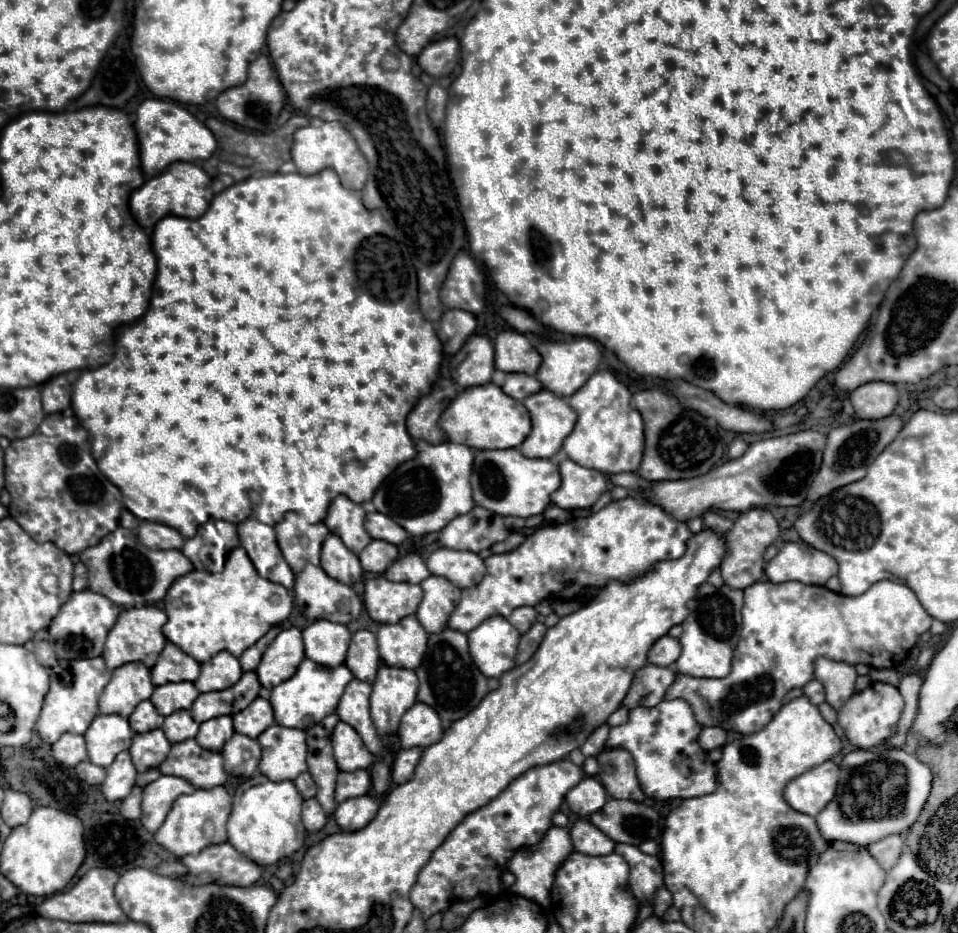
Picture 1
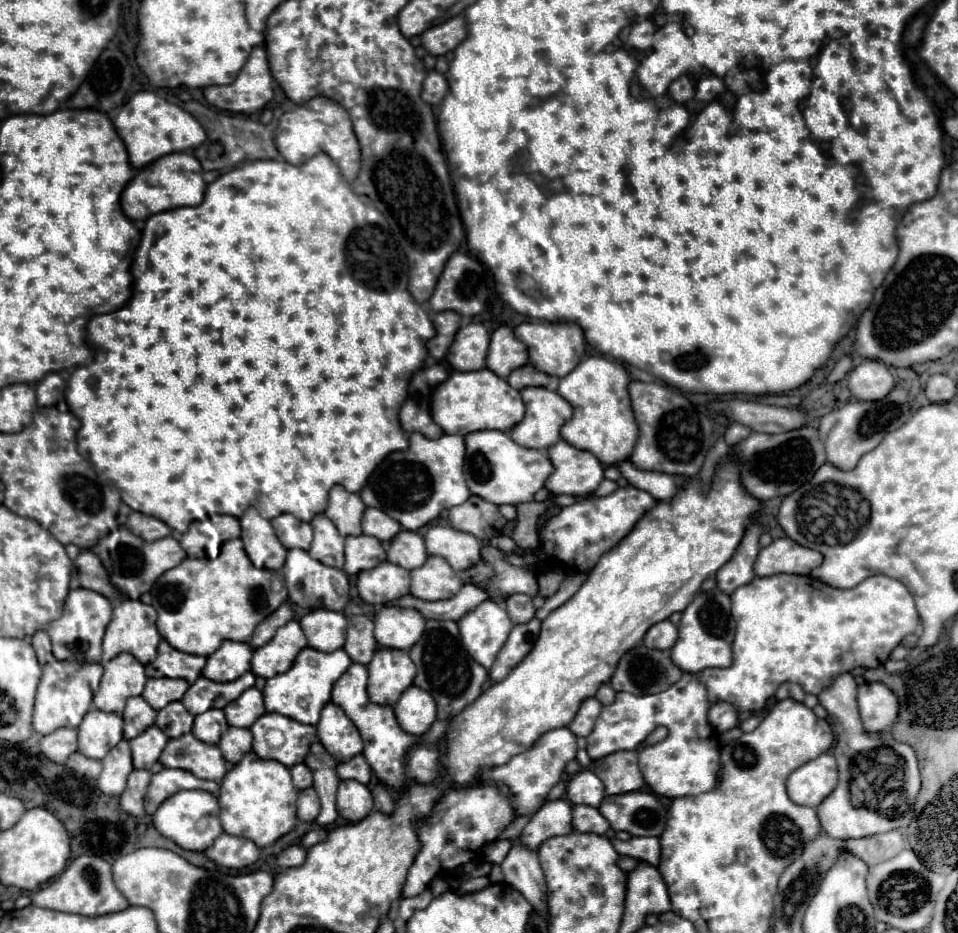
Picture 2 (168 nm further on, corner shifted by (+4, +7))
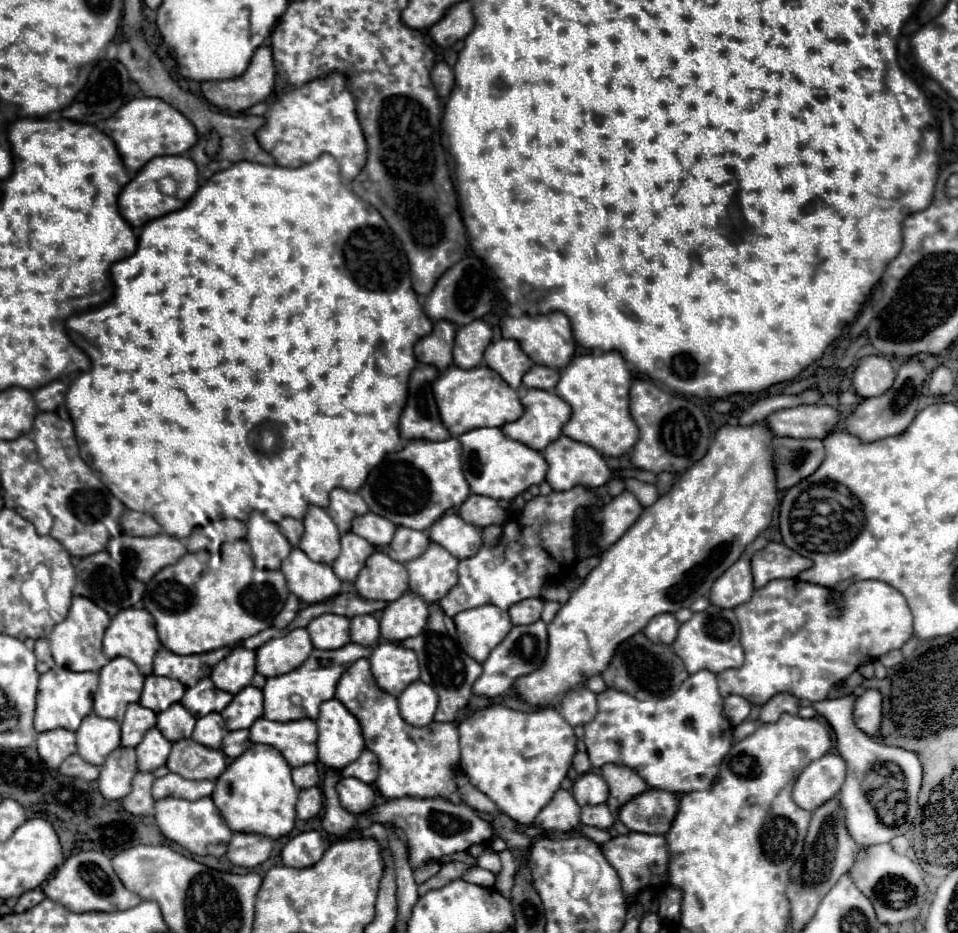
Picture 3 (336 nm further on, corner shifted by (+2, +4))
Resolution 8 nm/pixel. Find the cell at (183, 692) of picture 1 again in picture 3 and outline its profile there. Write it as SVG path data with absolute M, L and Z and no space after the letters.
M150 674L144 680L140 704L158 714L158 712L164 712L168 706L180 702L184 692L186 692L186 688L178 680Z

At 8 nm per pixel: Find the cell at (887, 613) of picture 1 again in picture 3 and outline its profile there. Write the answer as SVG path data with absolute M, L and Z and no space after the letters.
M794 578L794 580L772 580L770 584L766 584L766 588L754 590L754 596L752 596L746 604L740 604L734 612L736 612L738 622L740 622L740 630L742 630L740 644L742 644L742 648L744 648L746 660L744 660L744 664L742 664L740 668L736 668L736 670L724 670L724 672L720 672L720 674L718 674L718 686L720 686L722 696L728 696L728 694L746 696L752 704L760 704L760 706L766 704L772 696L776 696L776 694L780 694L780 692L792 694L792 696L796 696L796 698L806 698L806 700L810 700L810 702L824 700L824 698L828 696L830 688L832 688L836 682L848 678L860 664L864 664L864 662L868 662L868 660L872 662L872 660L876 660L878 656L882 656L882 654L886 654L886 652L890 652L890 650L902 648L902 644L912 638L912 616L910 616L910 608L908 608L908 604L906 604L904 596L902 596L898 590L894 590L894 588L890 588L888 584L882 584L882 582L878 582L878 580L866 580L866 582L852 584L852 586L838 598L838 602L834 602L832 592L830 592L828 588L818 588L816 584L806 584L806 582L800 582L800 580L796 580L796 578Z

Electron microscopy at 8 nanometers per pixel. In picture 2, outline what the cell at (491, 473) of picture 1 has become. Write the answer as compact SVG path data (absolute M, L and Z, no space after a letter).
M480 431L468 433L466 437L464 475L468 489L474 495L494 505L520 505L534 501L536 491L540 491L546 479L552 475L552 463L546 451L524 449L516 445L508 433Z

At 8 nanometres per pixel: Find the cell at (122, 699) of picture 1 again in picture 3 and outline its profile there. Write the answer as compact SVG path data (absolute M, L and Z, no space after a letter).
M112 658L100 670L98 692L94 694L94 712L100 718L122 722L126 706L140 700L142 684L144 676L130 658Z

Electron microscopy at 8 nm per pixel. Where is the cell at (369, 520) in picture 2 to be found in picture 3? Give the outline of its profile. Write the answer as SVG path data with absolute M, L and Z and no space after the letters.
M366 512L362 516L356 516L352 520L352 532L366 538L372 546L386 546L390 544L392 536L394 536L394 524L390 524L390 520L374 514L374 512Z

